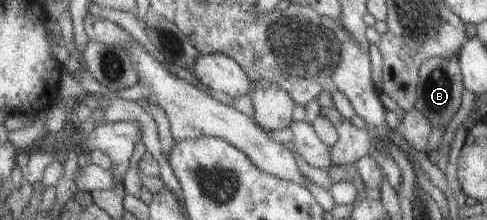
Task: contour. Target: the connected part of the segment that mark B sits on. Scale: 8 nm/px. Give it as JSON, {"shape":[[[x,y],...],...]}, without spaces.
{"shape":[[[459,54],[455,58],[434,57],[424,61],[420,69],[420,81],[418,84],[418,98],[415,108],[421,110],[432,121],[436,136],[444,131],[444,128],[453,121],[461,107],[461,95],[463,95],[463,76],[461,73]]]}

